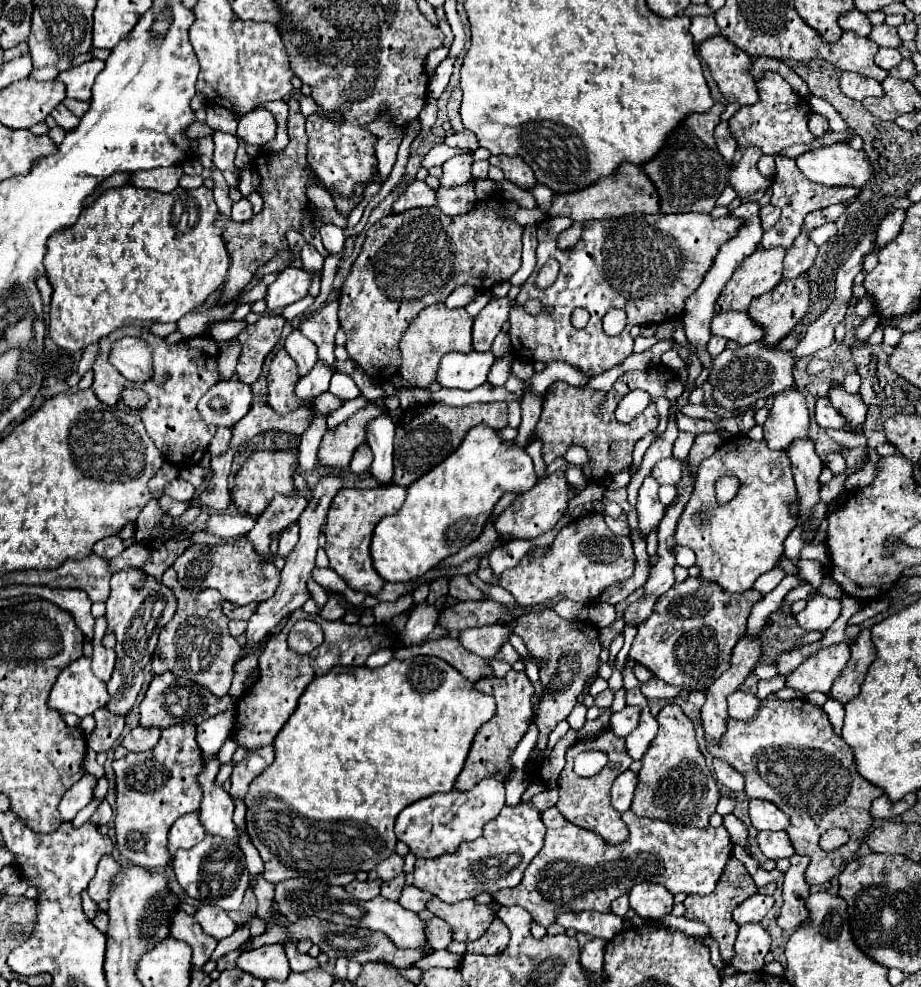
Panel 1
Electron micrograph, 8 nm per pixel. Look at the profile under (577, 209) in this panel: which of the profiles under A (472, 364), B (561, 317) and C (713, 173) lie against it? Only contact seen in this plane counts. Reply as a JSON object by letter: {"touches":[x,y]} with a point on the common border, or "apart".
{"A":"apart","B":{"touches":[619,216]},"C":{"touches":[653,185]}}

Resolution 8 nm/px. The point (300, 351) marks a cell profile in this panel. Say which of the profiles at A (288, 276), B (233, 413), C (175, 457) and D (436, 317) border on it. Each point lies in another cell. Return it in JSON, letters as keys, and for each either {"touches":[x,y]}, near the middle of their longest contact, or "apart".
{"A":"apart","B":"apart","C":"apart","D":"apart"}

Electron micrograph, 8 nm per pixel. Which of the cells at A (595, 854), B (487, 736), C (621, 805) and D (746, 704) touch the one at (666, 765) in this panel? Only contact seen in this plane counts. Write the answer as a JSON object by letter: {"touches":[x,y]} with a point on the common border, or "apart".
{"A":{"touches":[667,822]},"B":"apart","C":{"touches":[634,791]},"D":"apart"}

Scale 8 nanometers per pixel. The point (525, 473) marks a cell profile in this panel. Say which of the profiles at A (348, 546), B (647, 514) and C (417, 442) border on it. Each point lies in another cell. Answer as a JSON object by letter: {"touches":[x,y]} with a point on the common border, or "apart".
{"A":{"touches":[372,533]},"B":"apart","C":{"touches":[455,450]}}

